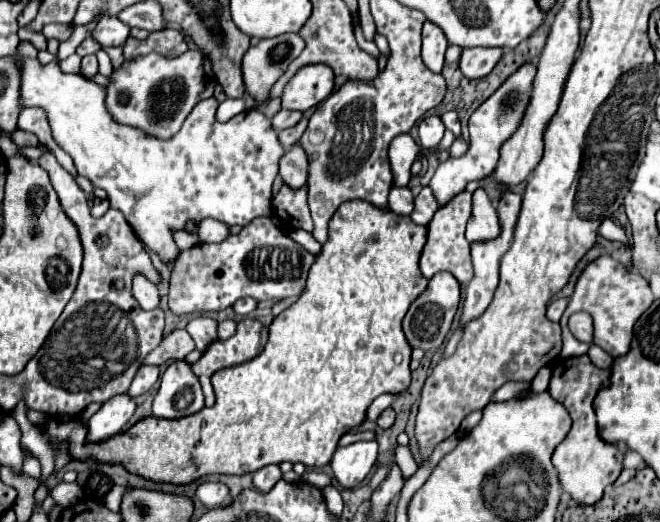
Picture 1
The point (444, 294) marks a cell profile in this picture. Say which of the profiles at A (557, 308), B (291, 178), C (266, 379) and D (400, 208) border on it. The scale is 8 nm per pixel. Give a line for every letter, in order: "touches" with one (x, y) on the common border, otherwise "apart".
A: apart
B: apart
C: touches (407, 312)
D: apart

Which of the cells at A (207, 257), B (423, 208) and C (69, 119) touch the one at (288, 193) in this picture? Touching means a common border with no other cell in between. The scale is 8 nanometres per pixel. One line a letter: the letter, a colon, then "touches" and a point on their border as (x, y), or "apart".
A: touches (282, 228)
B: apart
C: touches (271, 204)

